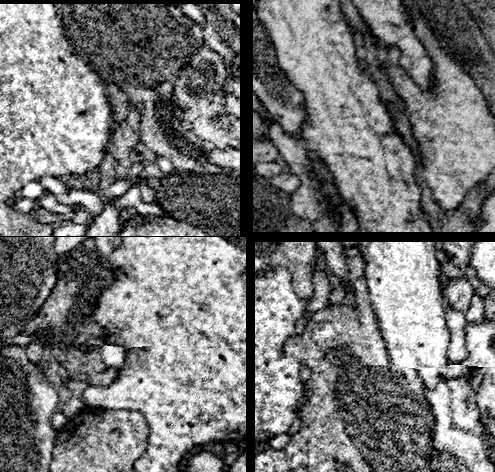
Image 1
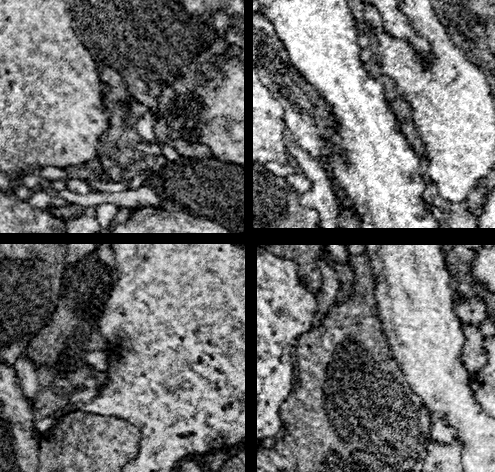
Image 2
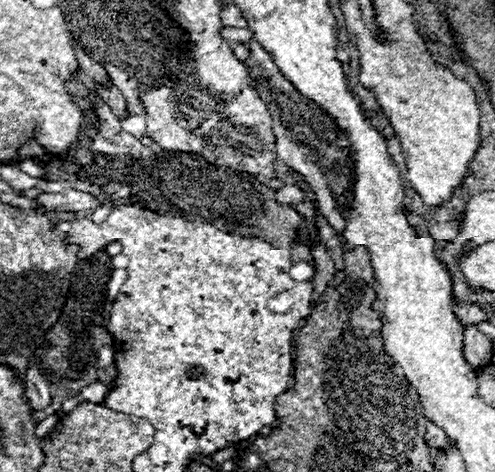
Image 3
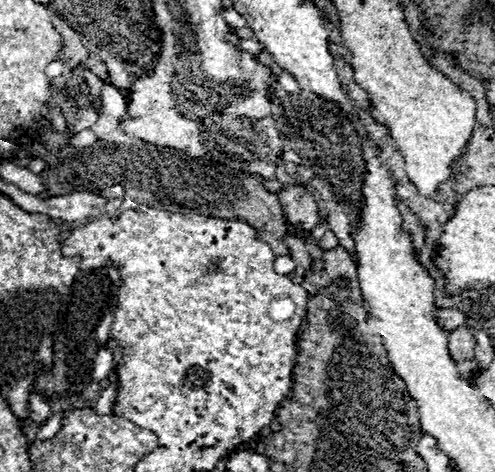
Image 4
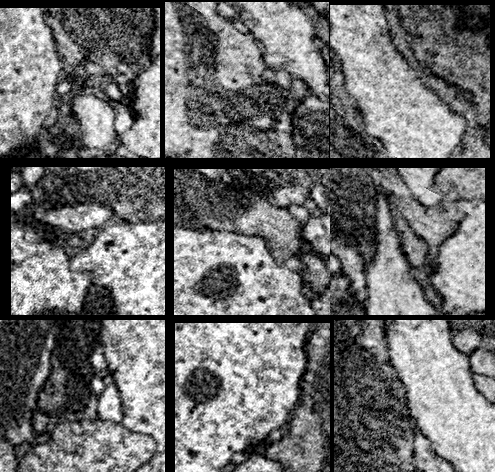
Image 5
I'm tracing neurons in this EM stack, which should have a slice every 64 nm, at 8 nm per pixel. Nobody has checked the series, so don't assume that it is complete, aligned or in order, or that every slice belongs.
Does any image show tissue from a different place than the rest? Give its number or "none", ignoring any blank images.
none

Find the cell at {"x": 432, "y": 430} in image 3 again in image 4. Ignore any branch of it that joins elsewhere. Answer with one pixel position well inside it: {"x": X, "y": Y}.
{"x": 439, "y": 465}

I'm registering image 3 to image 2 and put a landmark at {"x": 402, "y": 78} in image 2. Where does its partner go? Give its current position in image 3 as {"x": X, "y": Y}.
{"x": 389, "y": 86}

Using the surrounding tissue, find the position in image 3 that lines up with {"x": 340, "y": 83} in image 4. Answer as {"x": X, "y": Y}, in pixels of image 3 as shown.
{"x": 340, "y": 88}

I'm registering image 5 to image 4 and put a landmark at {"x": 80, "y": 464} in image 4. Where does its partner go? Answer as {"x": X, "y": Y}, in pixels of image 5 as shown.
{"x": 80, "y": 469}

